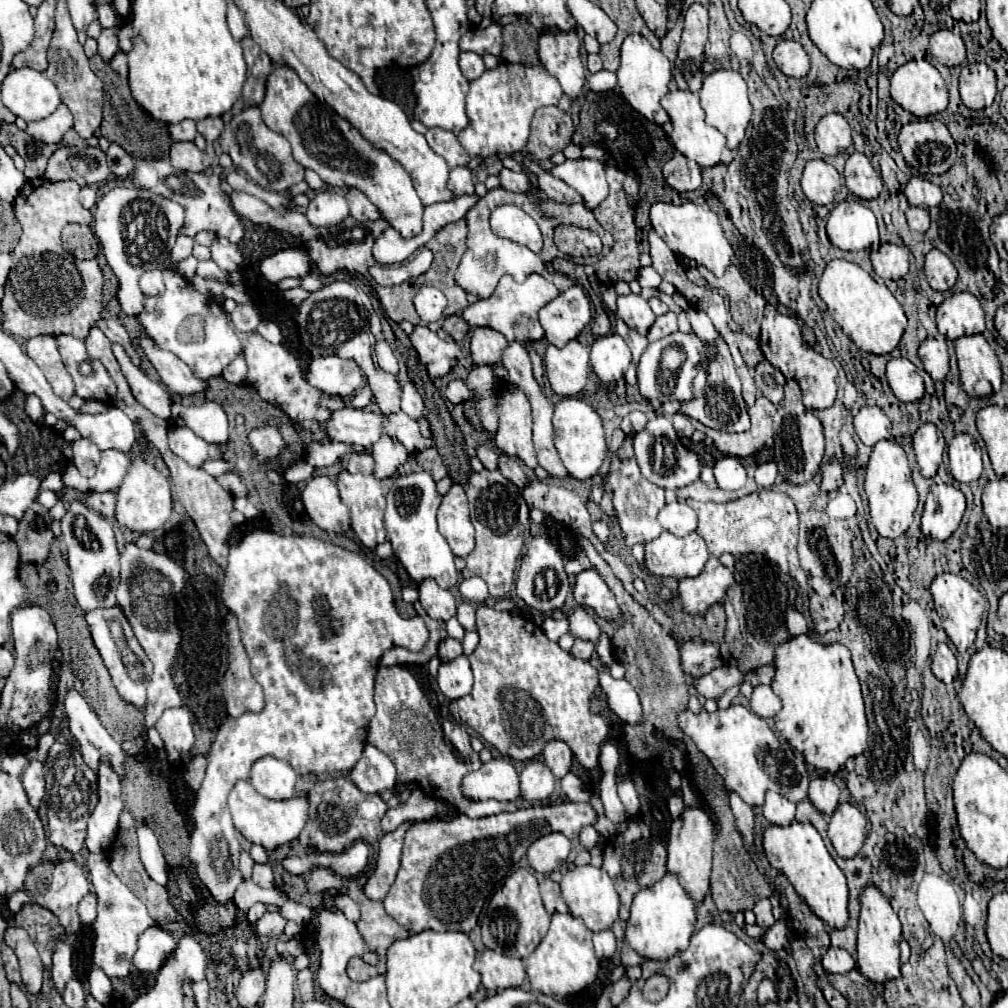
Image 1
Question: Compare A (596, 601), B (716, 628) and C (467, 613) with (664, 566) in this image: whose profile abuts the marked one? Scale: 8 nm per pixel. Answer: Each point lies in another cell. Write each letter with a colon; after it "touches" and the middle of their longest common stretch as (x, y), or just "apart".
A: apart
B: apart
C: apart

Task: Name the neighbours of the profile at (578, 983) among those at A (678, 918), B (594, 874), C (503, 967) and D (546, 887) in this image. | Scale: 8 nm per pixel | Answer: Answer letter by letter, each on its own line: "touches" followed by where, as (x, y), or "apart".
A: apart
B: touches (583, 921)
C: touches (525, 972)
D: touches (560, 913)

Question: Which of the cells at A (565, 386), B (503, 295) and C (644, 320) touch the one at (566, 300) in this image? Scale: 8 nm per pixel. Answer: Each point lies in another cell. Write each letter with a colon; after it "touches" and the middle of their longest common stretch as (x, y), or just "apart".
A: touches (562, 346)
B: touches (539, 311)
C: apart

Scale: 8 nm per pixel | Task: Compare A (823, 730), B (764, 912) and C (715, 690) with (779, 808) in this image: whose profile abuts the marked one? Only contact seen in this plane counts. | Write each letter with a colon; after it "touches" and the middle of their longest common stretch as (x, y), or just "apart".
A: apart
B: apart
C: apart

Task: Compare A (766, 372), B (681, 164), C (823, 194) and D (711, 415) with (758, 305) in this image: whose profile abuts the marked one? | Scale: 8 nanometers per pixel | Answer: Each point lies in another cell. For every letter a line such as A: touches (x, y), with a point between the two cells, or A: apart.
A: apart
B: apart
C: apart
D: apart

